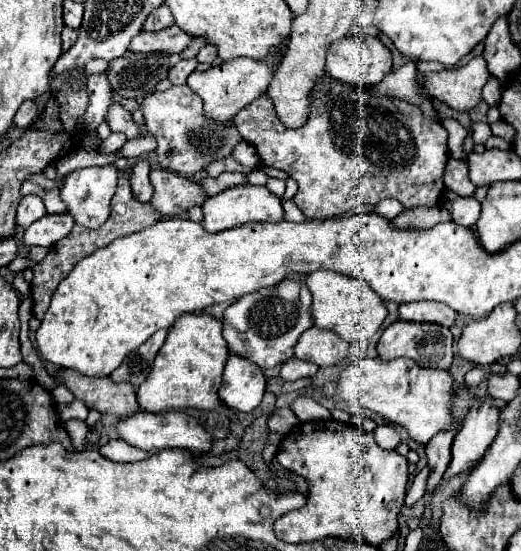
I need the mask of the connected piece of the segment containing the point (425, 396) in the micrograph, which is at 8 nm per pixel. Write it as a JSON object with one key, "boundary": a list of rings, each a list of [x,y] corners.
{"boundary":[[[363,358],[341,372],[339,386],[351,384],[351,398],[357,398],[363,408],[383,416],[391,424],[403,426],[417,444],[427,444],[435,434],[443,430],[455,430],[457,420],[453,416],[453,376],[447,370],[419,368],[409,358],[395,358],[381,362],[379,358]]]}

